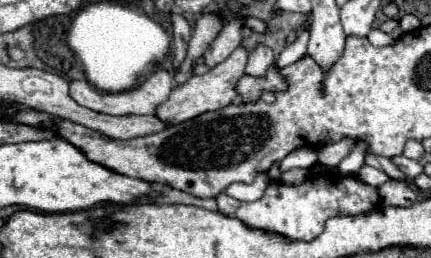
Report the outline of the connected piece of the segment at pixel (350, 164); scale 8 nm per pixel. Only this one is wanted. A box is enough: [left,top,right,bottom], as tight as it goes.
[338,142,366,176]

